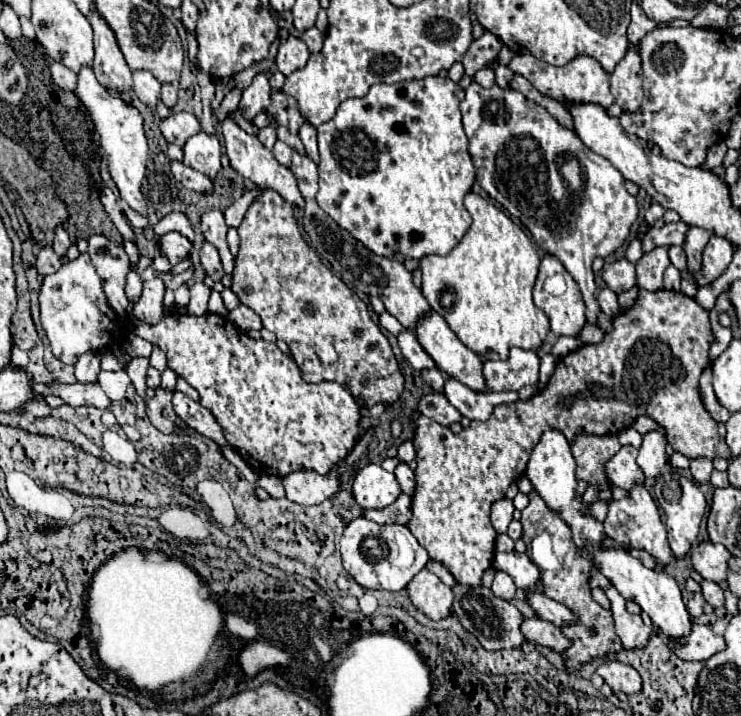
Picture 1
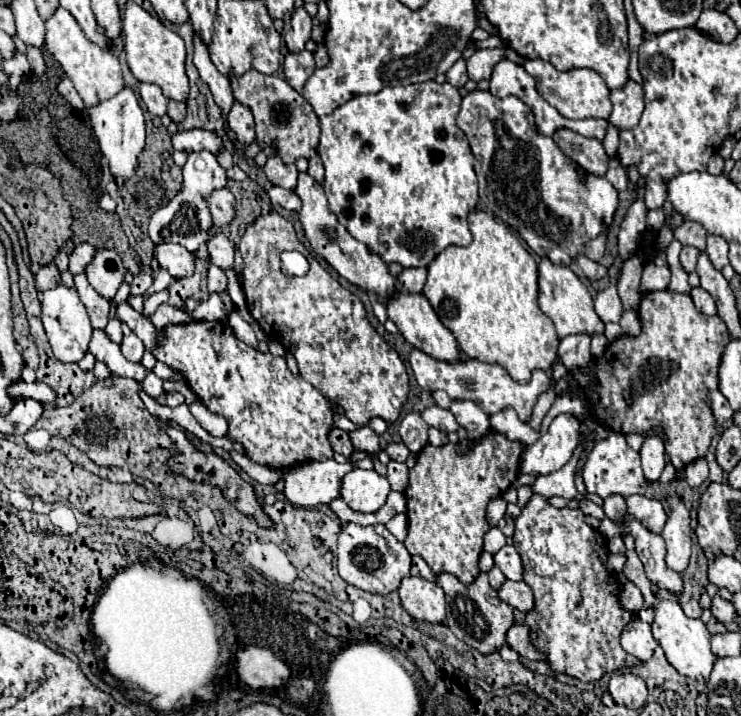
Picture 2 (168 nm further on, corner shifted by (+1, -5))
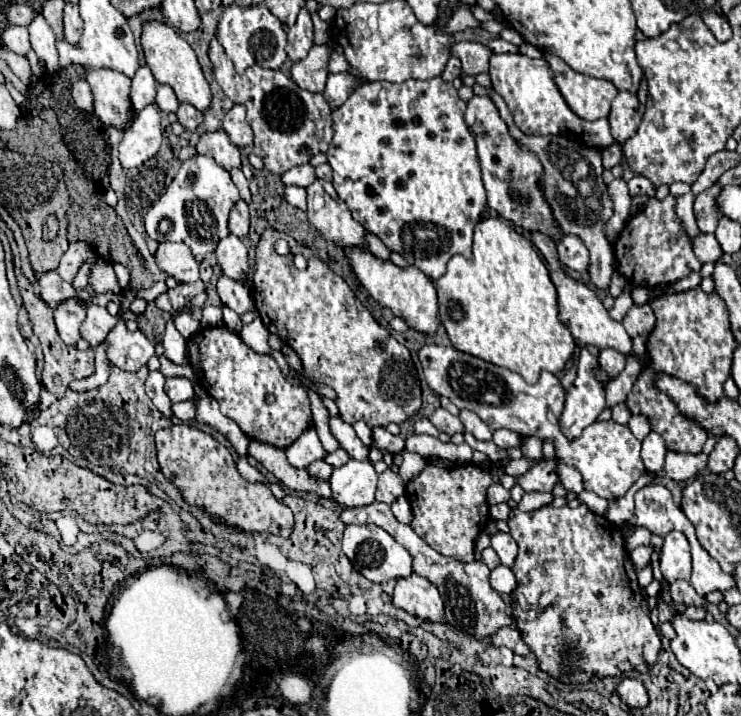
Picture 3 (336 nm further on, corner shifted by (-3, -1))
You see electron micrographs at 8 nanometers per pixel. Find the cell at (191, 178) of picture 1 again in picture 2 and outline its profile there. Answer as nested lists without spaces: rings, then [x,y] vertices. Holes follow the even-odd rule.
[[[228,188],[214,190],[208,196],[208,208],[212,212],[214,224],[218,224],[218,226],[228,224],[234,218],[234,196],[232,196],[232,192]]]

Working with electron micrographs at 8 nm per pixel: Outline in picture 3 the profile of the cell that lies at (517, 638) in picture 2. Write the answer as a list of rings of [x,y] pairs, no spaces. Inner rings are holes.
[[[506,626],[506,628],[498,630],[496,634],[490,636],[490,640],[492,640],[492,644],[494,644],[496,648],[506,646],[506,648],[510,648],[514,654],[520,654],[520,656],[528,656],[528,654],[530,654],[530,648],[522,642],[522,636],[518,634],[518,630],[516,630],[514,626]]]

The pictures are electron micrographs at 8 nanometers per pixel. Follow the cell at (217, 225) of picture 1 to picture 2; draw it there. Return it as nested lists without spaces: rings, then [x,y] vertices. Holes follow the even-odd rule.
[[[222,232],[210,236],[208,252],[210,252],[210,262],[220,266],[222,270],[226,270],[234,264],[234,244]]]

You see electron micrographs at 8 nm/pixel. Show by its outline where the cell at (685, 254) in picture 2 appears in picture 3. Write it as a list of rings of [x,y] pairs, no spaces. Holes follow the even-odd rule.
[[[700,234],[694,238],[694,254],[698,254],[702,262],[716,262],[724,252],[714,234]]]

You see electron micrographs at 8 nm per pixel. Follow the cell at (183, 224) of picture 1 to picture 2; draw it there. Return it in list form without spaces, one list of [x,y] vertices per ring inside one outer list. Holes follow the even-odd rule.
[[[202,150],[202,152],[188,154],[182,174],[184,174],[184,190],[180,194],[176,194],[168,206],[162,206],[160,210],[156,210],[152,214],[150,224],[148,224],[148,234],[154,244],[176,242],[176,244],[182,244],[184,248],[188,248],[190,252],[196,252],[198,246],[208,240],[208,230],[212,226],[212,216],[206,206],[206,198],[212,190],[226,186],[226,172],[218,164],[218,160],[212,152]],[[168,224],[172,224],[172,226],[168,226]]]

